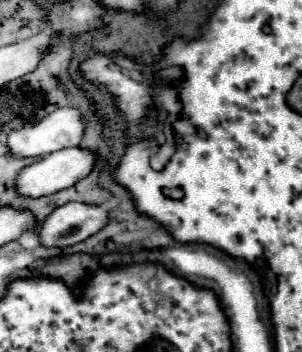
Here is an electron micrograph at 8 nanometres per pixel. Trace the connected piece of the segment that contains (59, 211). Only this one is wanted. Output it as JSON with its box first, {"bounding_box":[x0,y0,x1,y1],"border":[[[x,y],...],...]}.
{"bounding_box":[39,202,109,248],"border":[[[69,202],[55,208],[41,224],[39,242],[43,246],[67,248],[97,234],[109,224],[109,208],[99,204]]]}

